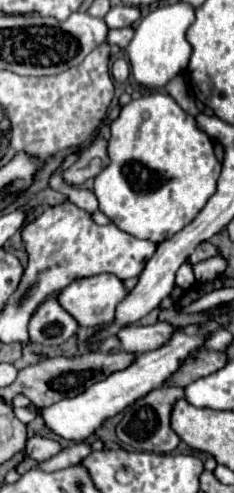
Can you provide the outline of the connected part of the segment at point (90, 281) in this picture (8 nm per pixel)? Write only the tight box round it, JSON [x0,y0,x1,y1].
[58,274,128,326]

